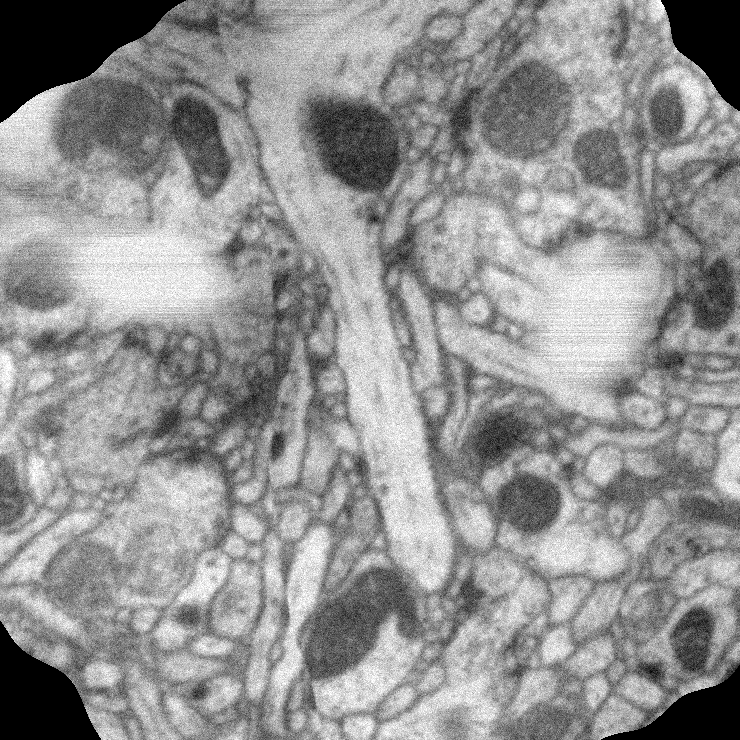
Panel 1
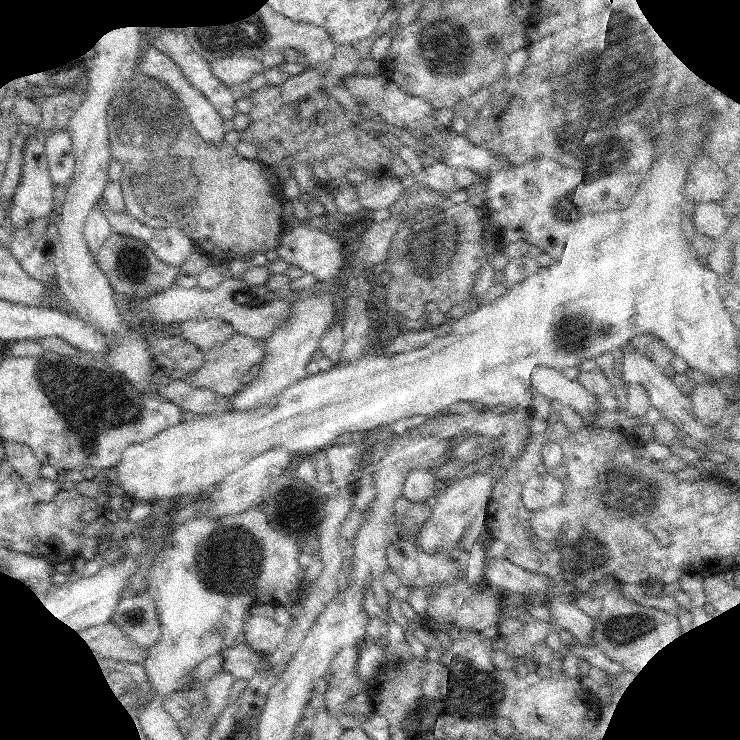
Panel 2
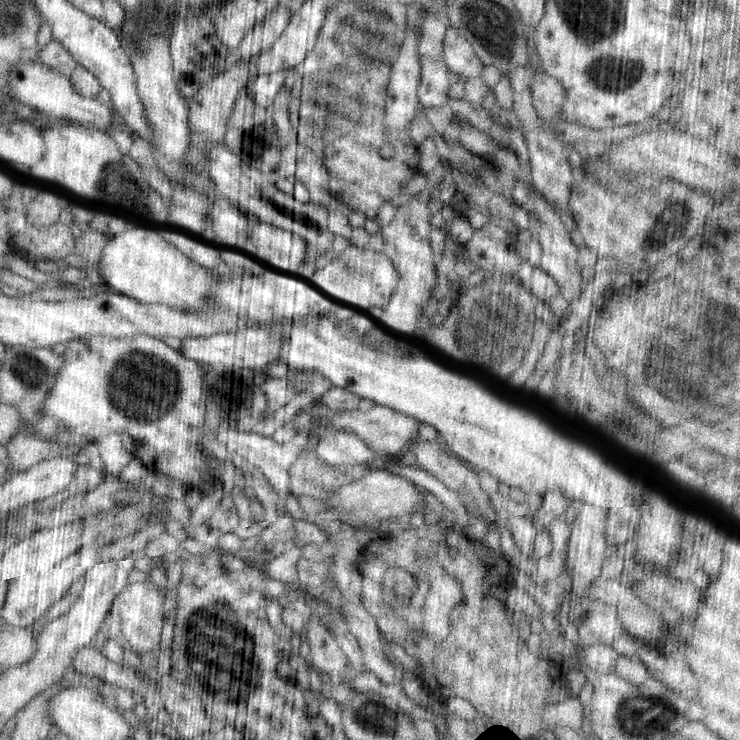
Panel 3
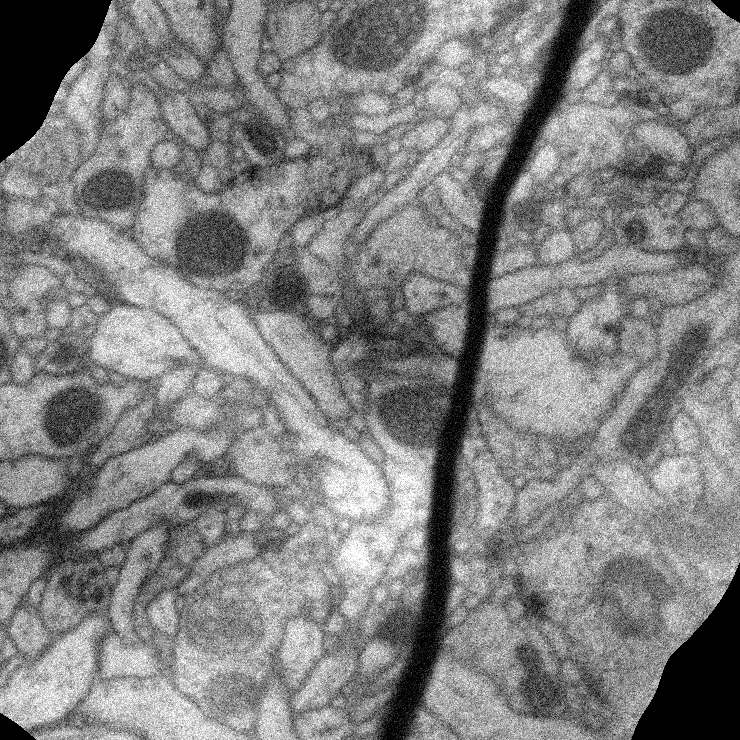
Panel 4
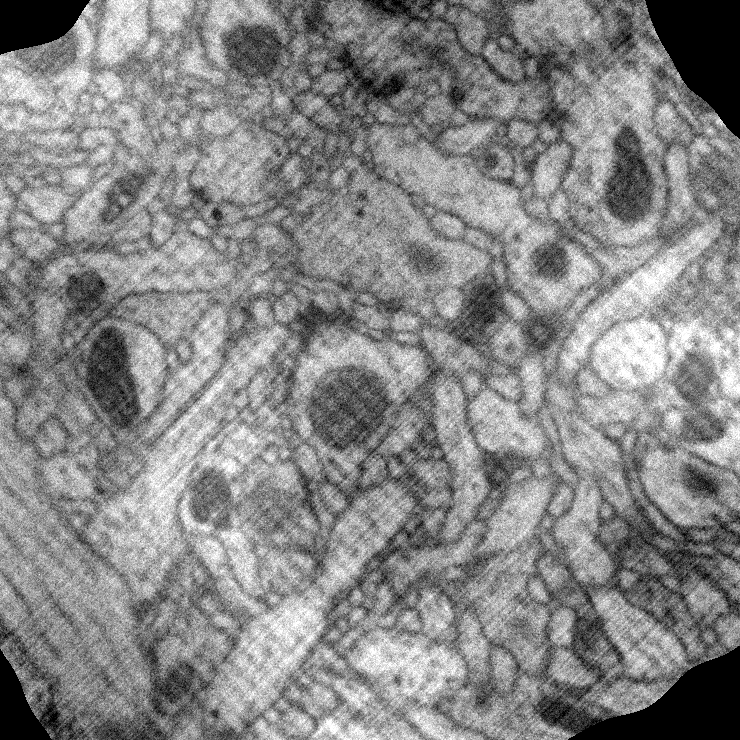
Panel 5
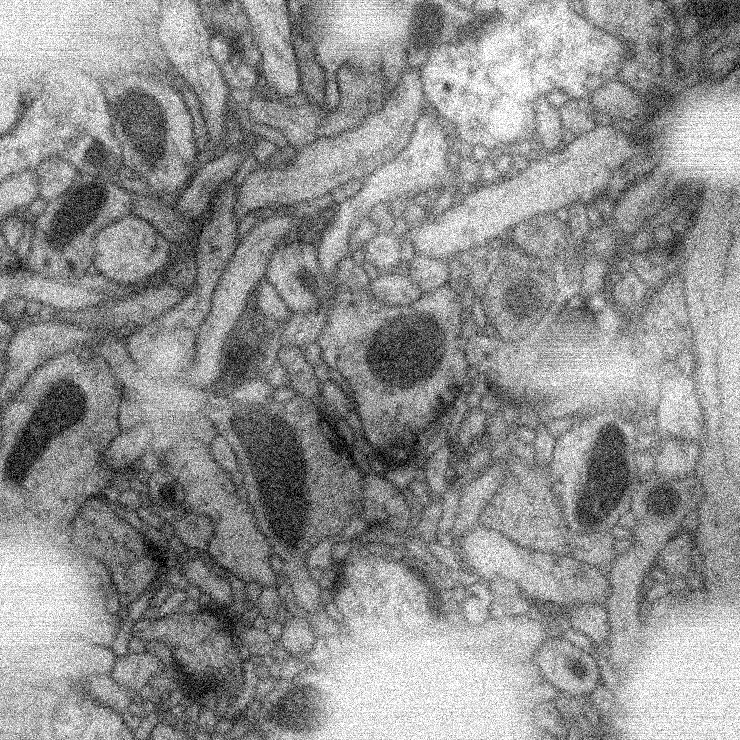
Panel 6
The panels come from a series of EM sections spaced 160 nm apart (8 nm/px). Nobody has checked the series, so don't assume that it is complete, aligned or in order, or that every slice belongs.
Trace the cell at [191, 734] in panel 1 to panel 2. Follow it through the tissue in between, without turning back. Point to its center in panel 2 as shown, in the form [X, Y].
[33, 199]

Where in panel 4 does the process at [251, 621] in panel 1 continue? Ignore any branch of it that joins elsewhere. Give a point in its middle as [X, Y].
[185, 544]

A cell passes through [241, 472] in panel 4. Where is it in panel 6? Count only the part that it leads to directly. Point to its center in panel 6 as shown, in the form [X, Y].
[383, 251]

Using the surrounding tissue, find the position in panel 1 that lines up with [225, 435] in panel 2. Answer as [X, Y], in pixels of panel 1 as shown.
[400, 500]

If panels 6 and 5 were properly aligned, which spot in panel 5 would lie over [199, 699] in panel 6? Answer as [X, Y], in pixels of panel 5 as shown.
[361, 0]

